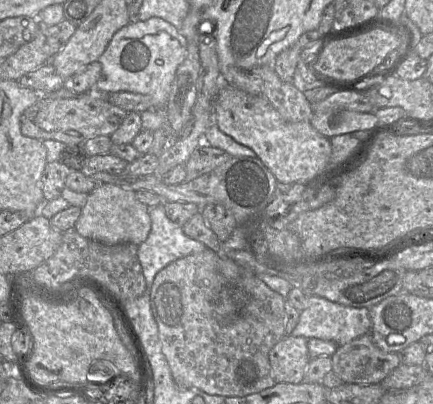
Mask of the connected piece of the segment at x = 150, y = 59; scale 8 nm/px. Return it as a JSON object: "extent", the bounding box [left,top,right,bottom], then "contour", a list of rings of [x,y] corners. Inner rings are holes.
{"extent":[95,17,187,109],"contour":[[[158,17],[147,20],[132,20],[114,34],[99,58],[98,62],[102,66],[102,72],[95,88],[106,92],[127,91],[148,95],[156,100],[156,106],[159,109],[164,109],[176,71],[186,56],[187,40],[172,24]]]}

